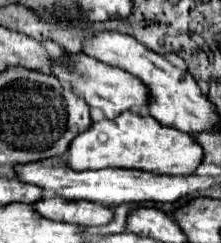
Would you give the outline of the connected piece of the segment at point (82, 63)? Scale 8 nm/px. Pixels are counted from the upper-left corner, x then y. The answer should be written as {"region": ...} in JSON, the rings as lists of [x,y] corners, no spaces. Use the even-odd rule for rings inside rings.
{"region":[[[82,52],[80,54],[70,54],[70,56],[60,54],[60,56],[54,56],[54,60],[66,60],[66,64],[70,64],[70,68],[74,68],[74,72],[66,72],[66,68],[54,68],[52,74],[60,82],[70,84],[72,90],[76,94],[80,94],[90,108],[100,108],[106,118],[114,118],[120,112],[130,110],[132,106],[148,104],[148,90],[144,88],[144,84],[138,78],[124,72],[124,70],[102,64],[100,60],[94,60],[92,56],[86,56]]]}

